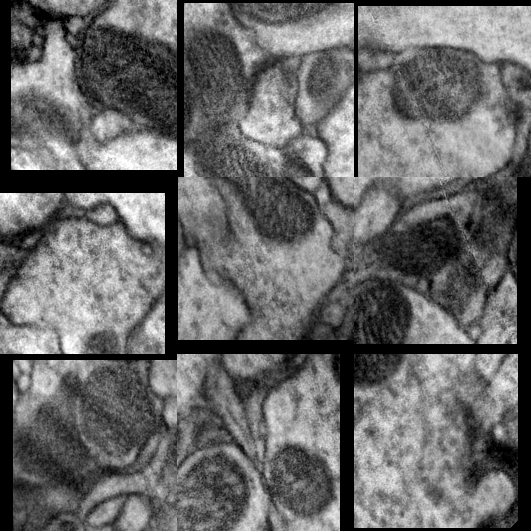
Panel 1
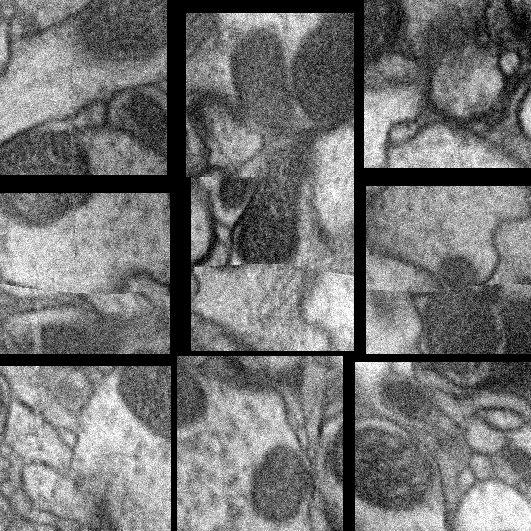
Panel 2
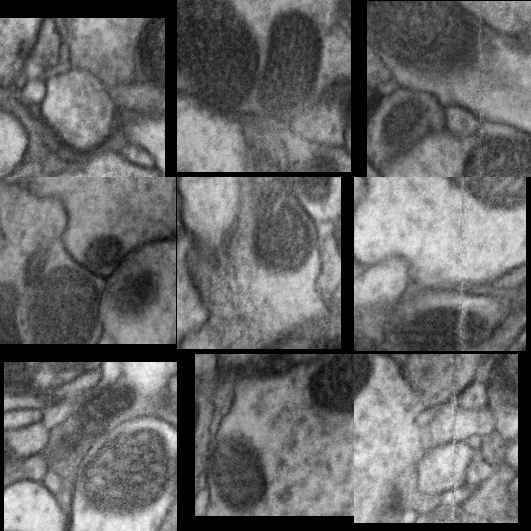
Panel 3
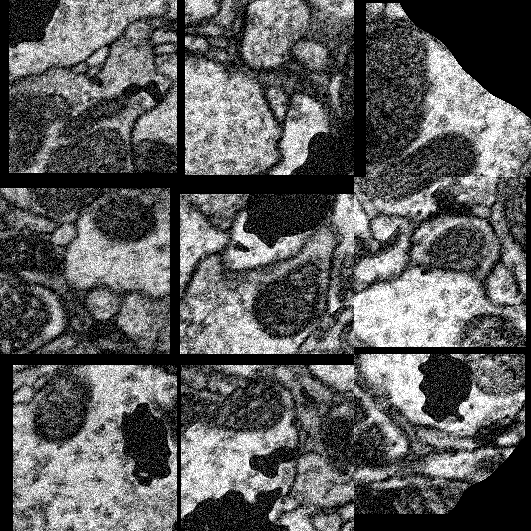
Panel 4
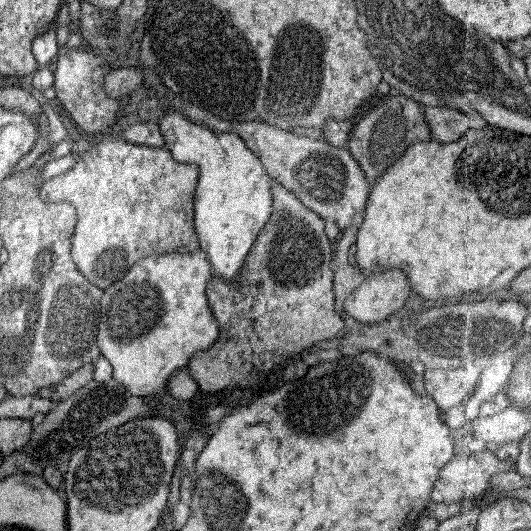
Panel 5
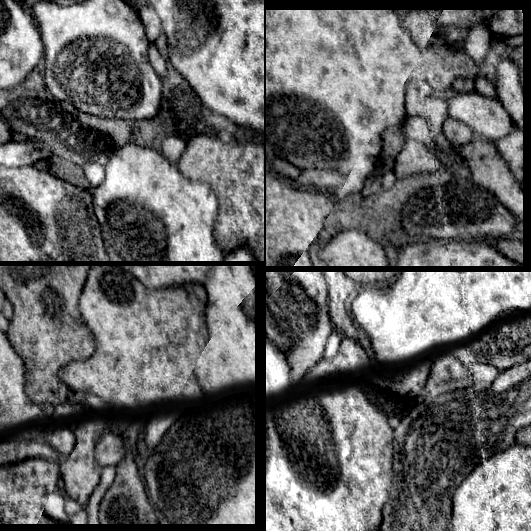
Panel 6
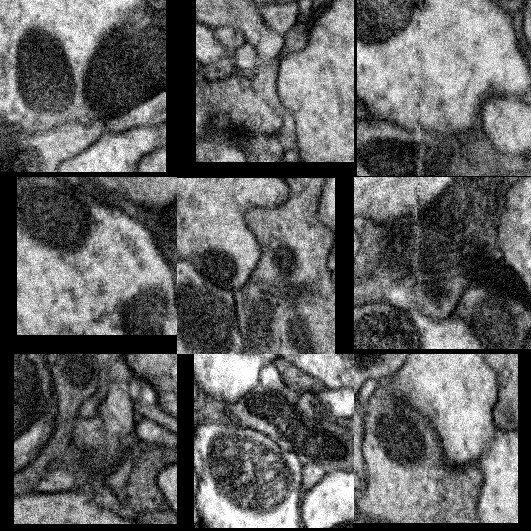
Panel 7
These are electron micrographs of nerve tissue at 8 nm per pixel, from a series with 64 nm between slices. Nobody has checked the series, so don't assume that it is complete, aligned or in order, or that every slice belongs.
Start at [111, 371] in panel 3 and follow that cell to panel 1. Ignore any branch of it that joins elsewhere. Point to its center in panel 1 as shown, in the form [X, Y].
[175, 413]

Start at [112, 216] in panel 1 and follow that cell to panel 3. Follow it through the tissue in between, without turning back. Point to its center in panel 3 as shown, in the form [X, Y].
[135, 154]

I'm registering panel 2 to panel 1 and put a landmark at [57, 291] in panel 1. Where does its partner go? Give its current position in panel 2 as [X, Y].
[477, 202]

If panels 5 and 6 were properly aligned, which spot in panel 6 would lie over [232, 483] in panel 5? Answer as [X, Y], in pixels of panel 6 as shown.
[207, 44]

